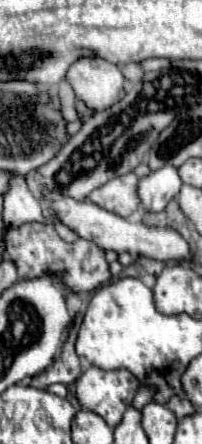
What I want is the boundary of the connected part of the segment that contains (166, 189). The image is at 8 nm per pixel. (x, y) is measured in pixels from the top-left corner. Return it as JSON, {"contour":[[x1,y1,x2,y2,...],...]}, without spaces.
{"contour":[[164,166,138,180,136,194,146,212,162,212,166,204,180,192,182,180,174,166]]}

